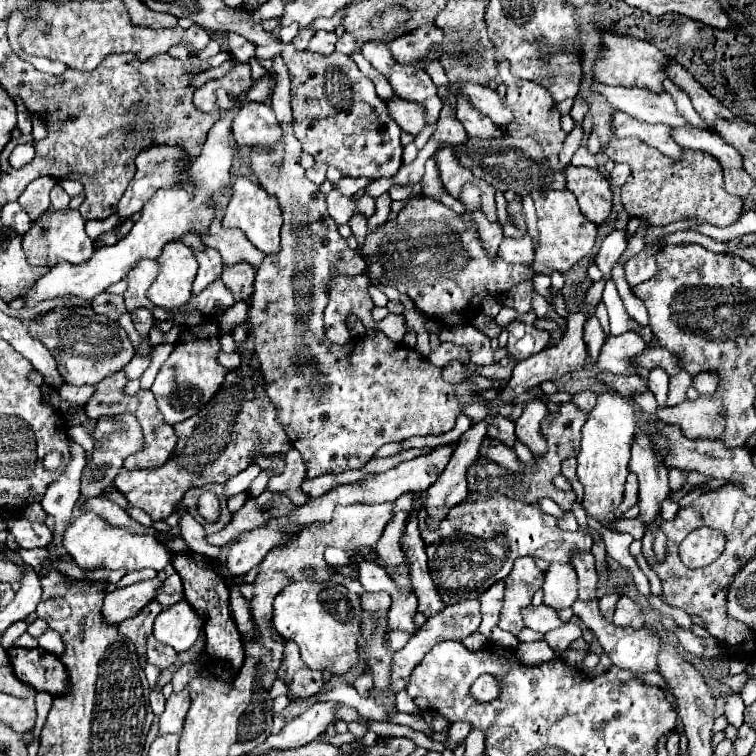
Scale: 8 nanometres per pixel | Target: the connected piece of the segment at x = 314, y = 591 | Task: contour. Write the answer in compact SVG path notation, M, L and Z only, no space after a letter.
M333 581L323 583L293 583L287 585L273 603L273 627L285 641L295 641L301 649L301 659L307 667L325 671L329 669L335 675L341 675L349 671L357 661L357 637L359 637L359 625L361 625L361 605L359 595L347 591L343 585Z

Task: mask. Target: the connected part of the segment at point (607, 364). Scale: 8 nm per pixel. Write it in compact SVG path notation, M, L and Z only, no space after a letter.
M635 331L623 333L623 335L609 335L601 353L599 353L599 361L597 367L599 372L610 372L613 374L625 375L625 373L637 373L639 377L647 377L649 371L643 367L635 367L631 363L631 357L641 355L647 349L645 339L641 335L637 335Z

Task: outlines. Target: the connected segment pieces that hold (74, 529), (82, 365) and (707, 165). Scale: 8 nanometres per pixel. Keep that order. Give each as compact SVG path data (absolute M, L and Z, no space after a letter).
M87 511L77 519L65 525L61 535L61 545L73 557L73 561L81 569L121 569L121 571L135 571L143 567L151 567L155 571L163 571L165 565L171 563L171 553L159 543L155 535L145 533L131 533L123 527L113 527L103 517Z
M89 307L53 309L38 316L29 324L29 335L51 349L63 381L71 385L95 385L103 377L121 371L135 355L125 329L119 327L119 323L107 321L107 317L99 317Z
M637 137L615 139L603 145L603 151L613 161L627 163L631 167L631 175L621 187L621 199L627 213L633 217L647 217L655 227L665 227L687 217L699 217L701 221L707 221L711 225L727 227L735 223L743 213L743 199L733 197L725 191L723 169L711 155L685 149L683 159L673 161L661 151L639 141Z

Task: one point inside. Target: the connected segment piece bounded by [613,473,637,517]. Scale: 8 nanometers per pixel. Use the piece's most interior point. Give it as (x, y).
(630, 498)

